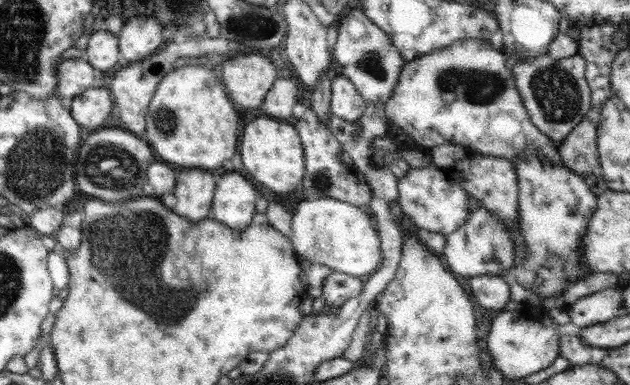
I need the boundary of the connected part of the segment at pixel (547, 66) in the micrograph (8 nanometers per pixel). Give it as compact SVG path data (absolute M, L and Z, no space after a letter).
M580 52L556 61L547 53L538 57L512 57L506 54L510 62L514 81L522 104L528 110L532 124L550 140L561 142L568 136L574 127L585 118L586 113L592 108L591 90L585 78L586 60Z

